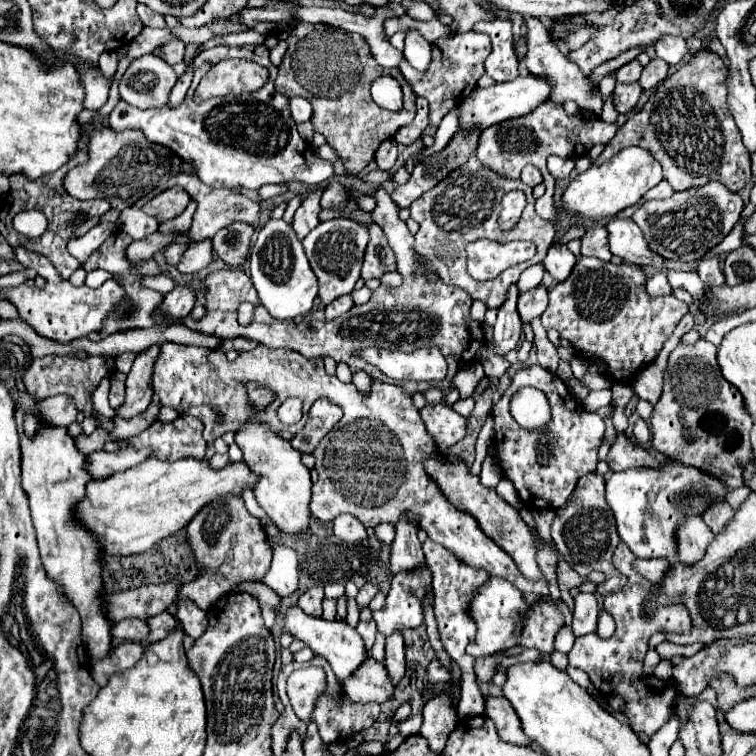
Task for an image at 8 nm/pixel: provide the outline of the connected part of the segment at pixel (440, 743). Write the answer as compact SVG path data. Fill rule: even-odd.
M437 693L433 695L425 707L423 707L423 725L421 725L421 737L429 741L431 751L441 753L447 737L459 723L455 705L447 693Z

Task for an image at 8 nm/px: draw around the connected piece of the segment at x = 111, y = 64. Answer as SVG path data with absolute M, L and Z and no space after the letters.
M105 51L99 58L99 67L106 78L114 76L118 66L118 56L115 51Z

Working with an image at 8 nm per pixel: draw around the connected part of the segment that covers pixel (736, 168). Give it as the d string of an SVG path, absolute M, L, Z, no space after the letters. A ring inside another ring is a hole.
M701 49L695 55L691 55L691 59L685 65L681 65L673 75L669 75L655 87L643 109L631 115L619 127L617 135L611 139L611 143L597 157L595 163L605 163L611 157L615 157L621 149L631 145L649 149L653 157L657 157L657 161L663 167L665 181L669 181L675 191L683 191L691 185L705 185L707 181L719 181L730 191L738 192L749 183L751 155L745 151L739 137L739 129L727 109L727 65L723 63L723 59L711 49Z

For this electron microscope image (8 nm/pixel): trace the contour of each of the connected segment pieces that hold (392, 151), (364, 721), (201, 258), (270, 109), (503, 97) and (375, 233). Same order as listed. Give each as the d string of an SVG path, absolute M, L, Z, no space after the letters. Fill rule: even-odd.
M392 138L383 141L383 143L379 145L379 149L377 149L377 153L375 153L375 161L377 161L379 169L385 169L385 171L389 171L390 169L393 169L393 165L395 165L397 156L398 143Z
M315 655L307 665L319 665L327 673L327 693L319 699L317 709L313 713L313 721L319 727L319 735L321 735L323 743L327 743L327 745L331 745L331 743L345 743L355 733L361 733L363 729L369 729L377 721L377 717L379 717L379 703L353 703L353 701L349 701L343 695L341 681L335 677L335 673L333 673L333 669L331 669L327 659Z
M211 239L209 241L195 241L195 243L189 243L189 247L183 253L183 259L177 265L177 269L181 273L197 273L197 271L203 271L211 261L213 261Z
M243 45L243 47L213 47L205 49L195 57L195 77L189 87L185 101L177 107L163 109L137 109L119 101L109 115L109 125L115 131L141 129L149 141L173 149L185 163L193 165L197 177L211 187L247 187L259 189L265 183L289 183L301 181L307 185L321 185L325 179L333 177L333 165L321 161L315 151L299 137L295 121L289 113L289 99L275 89L277 67L269 59L269 51L263 45ZM225 57L247 57L259 65L265 65L271 73L269 83L253 93L239 97L209 99L203 105L193 101L195 87L201 77Z
M533 73L519 75L515 81L509 81L509 83L495 83L493 87L487 87L487 89L477 87L459 105L459 109L461 109L459 129L471 129L471 127L487 129L505 119L527 115L527 113L535 111L539 105L543 105L549 99L549 93L551 93L551 81L543 81L541 77L535 77Z
M379 225L369 227L371 241L365 251L365 261L361 269L361 277L367 279L381 279L389 271L395 269L395 253L391 253L391 247L387 245L387 237L383 237L383 229Z

